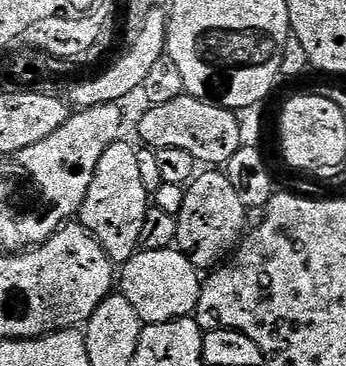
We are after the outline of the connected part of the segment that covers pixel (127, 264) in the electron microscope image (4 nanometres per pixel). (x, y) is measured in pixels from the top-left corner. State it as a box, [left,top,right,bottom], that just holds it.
[118,247,202,324]

